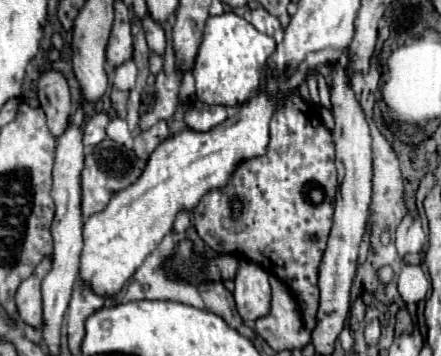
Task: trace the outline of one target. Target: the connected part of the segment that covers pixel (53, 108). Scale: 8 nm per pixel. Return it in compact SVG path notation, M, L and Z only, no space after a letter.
M44 70L38 78L38 100L46 112L48 128L54 136L60 136L68 126L68 118L72 114L70 88L62 72Z

